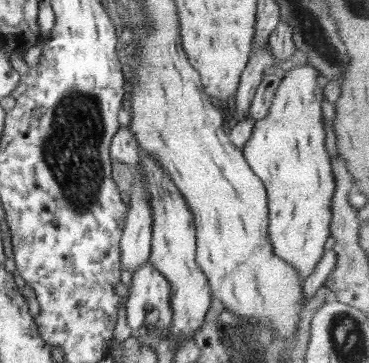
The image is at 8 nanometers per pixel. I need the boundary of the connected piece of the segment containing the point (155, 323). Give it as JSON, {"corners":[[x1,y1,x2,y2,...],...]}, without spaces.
{"corners":[[147,261,139,270,133,272,131,288,126,300,127,324,132,330,133,338,138,338,147,346,155,347,157,342,170,334,172,308,170,303,171,287,169,281]]}

